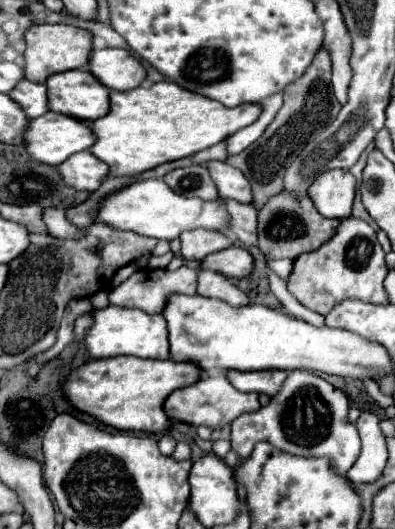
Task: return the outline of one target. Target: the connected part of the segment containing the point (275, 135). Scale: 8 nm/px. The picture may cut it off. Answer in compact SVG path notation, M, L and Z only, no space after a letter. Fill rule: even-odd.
M322 48L314 56L314 62L304 72L304 76L292 82L292 86L286 86L284 104L280 112L276 114L274 122L264 130L264 134L252 146L248 146L240 154L230 156L226 160L230 166L238 168L252 184L252 196L254 196L252 206L254 208L264 206L264 202L272 194L278 194L284 188L284 174L286 174L286 168L292 164L292 156L298 156L308 136L322 130L324 126L330 126L336 114L340 112L340 104L336 102L334 92L332 92L330 74L332 74L332 60L330 60L328 50Z

